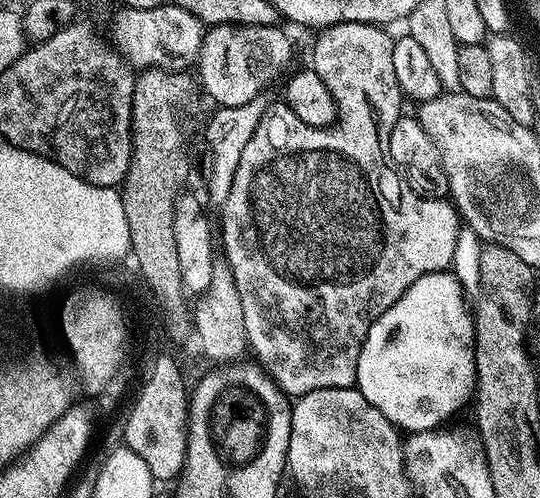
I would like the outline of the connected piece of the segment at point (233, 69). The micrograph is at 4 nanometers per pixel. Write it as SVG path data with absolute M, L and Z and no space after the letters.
M249 24L249 25L214 25L205 32L201 51L197 62L197 72L200 86L214 99L215 105L241 106L253 99L262 96L265 89L287 68L293 53L293 47L288 35L278 24Z

